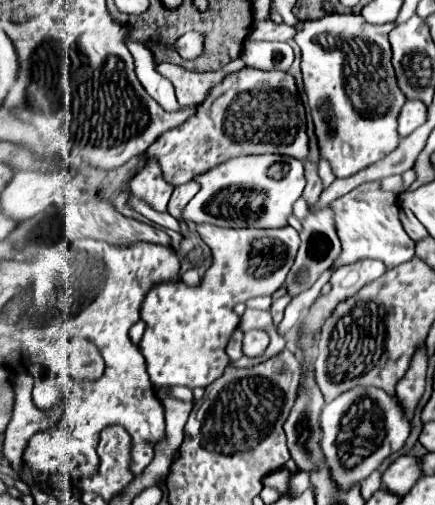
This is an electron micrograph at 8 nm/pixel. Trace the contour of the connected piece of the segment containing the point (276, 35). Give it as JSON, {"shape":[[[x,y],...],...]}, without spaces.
{"shape":[[[260,21],[254,25],[252,33],[250,33],[250,39],[254,41],[288,41],[292,39],[294,35],[294,29],[288,27],[288,25],[274,25],[272,21]]]}

